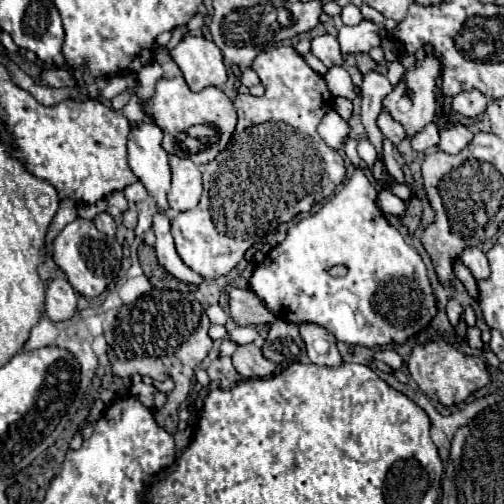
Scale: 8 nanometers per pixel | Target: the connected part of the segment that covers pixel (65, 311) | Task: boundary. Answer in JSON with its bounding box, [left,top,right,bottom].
[45,278,77,322]

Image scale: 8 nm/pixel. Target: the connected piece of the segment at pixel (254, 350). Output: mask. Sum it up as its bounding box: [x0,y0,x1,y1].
[233,344,275,378]

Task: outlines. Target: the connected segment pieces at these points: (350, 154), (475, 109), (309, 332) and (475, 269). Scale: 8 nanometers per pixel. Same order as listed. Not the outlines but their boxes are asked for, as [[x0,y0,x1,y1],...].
[[343,138,361,168],[451,90,487,118],[299,324,343,368],[461,248,489,280]]

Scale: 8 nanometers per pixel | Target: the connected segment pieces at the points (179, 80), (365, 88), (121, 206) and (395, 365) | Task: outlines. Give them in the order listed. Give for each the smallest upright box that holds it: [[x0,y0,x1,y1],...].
[[145,76,237,166],[361,72,393,160],[107,192,129,212],[374,350,404,370]]

